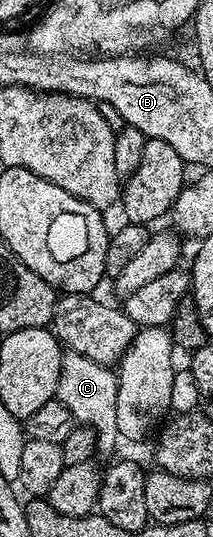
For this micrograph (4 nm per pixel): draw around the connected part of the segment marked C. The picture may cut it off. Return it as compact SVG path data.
M66 351L62 355L55 399L63 406L67 406L67 410L71 410L78 425L88 426L97 433L98 453L109 452L117 442L119 443L116 428L116 394L117 372L112 367L91 362L91 358L83 358L83 354L71 351Z

